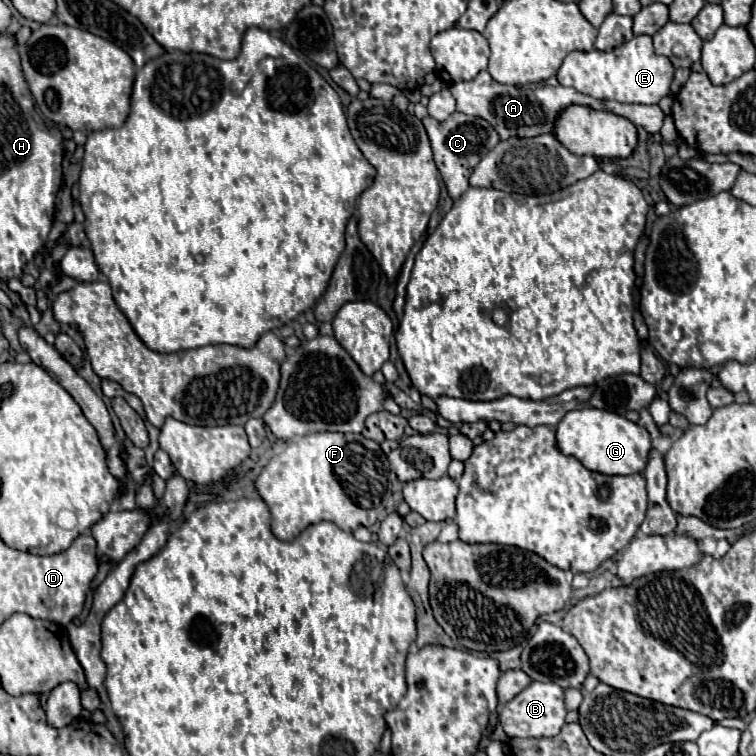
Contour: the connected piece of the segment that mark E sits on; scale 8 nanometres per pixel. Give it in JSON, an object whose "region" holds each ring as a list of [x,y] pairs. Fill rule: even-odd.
{"region":[[[637,35],[631,41],[615,47],[613,51],[573,51],[569,53],[559,71],[557,81],[563,87],[573,87],[583,95],[591,95],[599,101],[619,101],[619,103],[659,103],[669,95],[669,85],[673,81],[673,65],[663,55],[653,51],[649,35]]]}

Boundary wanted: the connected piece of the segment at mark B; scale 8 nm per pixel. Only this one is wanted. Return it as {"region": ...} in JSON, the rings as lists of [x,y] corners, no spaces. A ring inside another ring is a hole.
{"region":[[[533,681],[527,689],[515,695],[499,713],[499,721],[507,737],[553,737],[565,725],[565,701],[563,689],[555,683],[537,683]]]}

